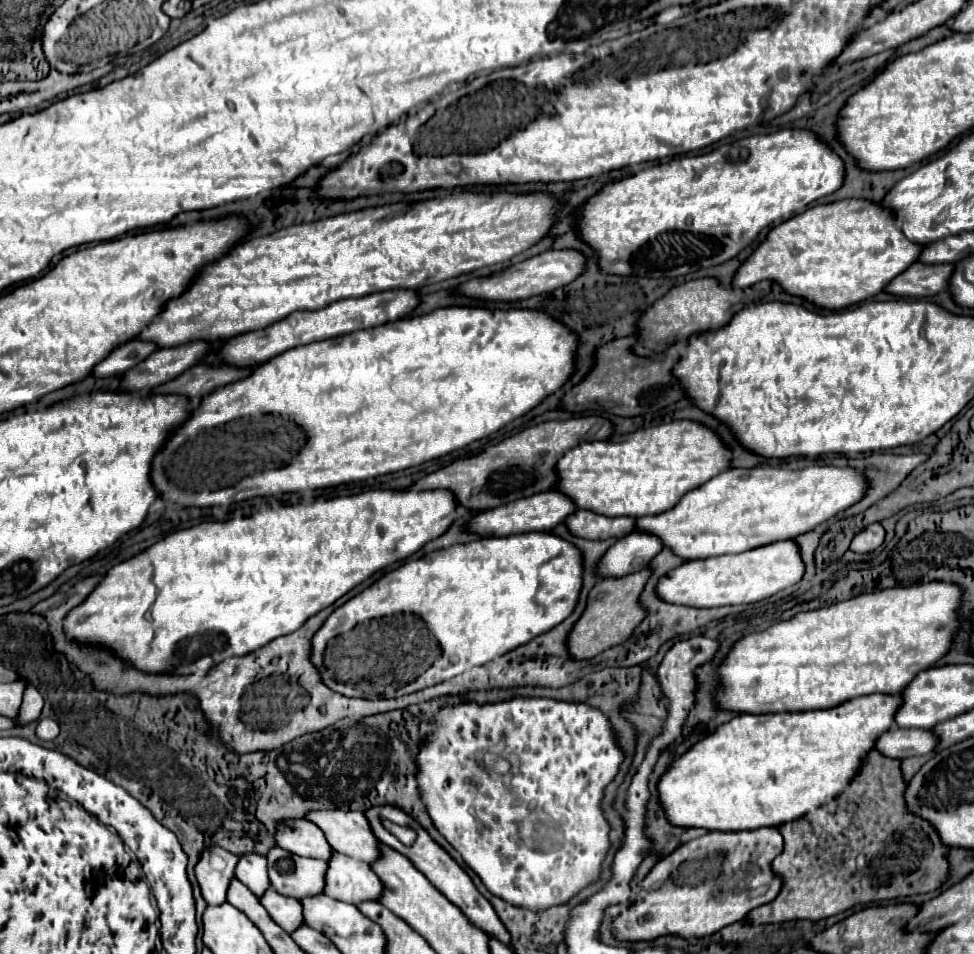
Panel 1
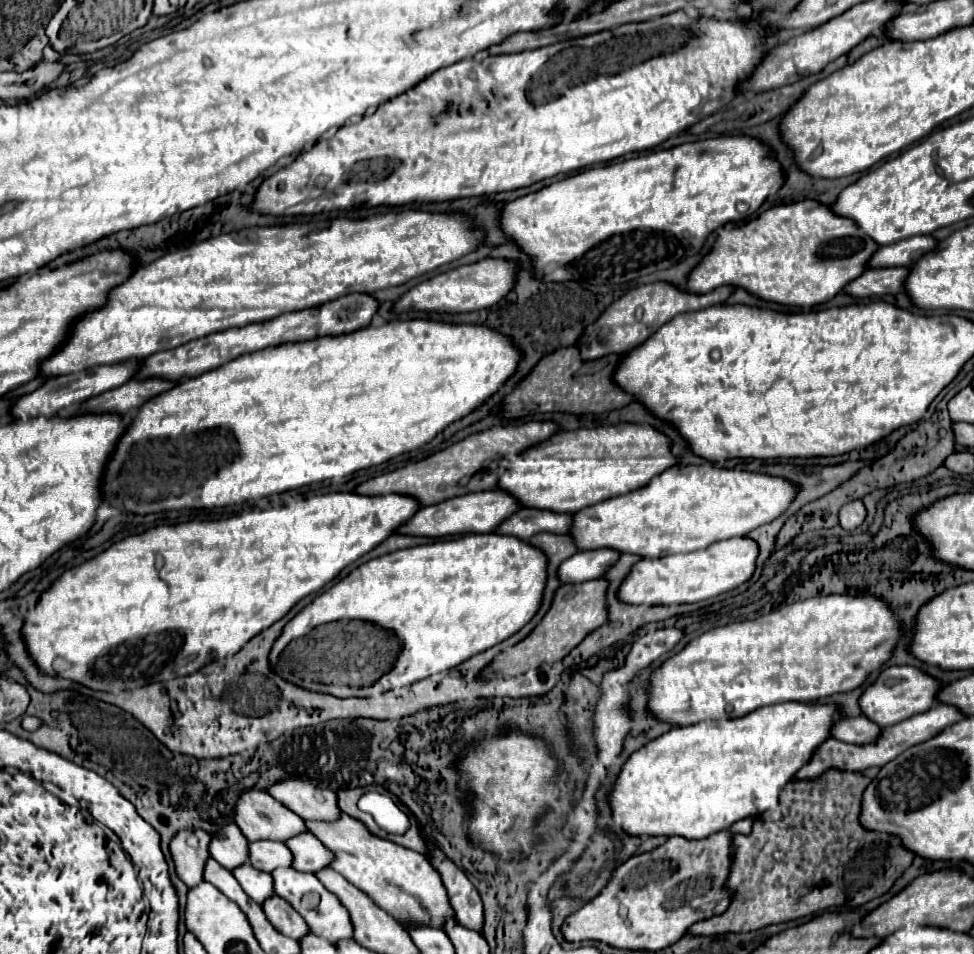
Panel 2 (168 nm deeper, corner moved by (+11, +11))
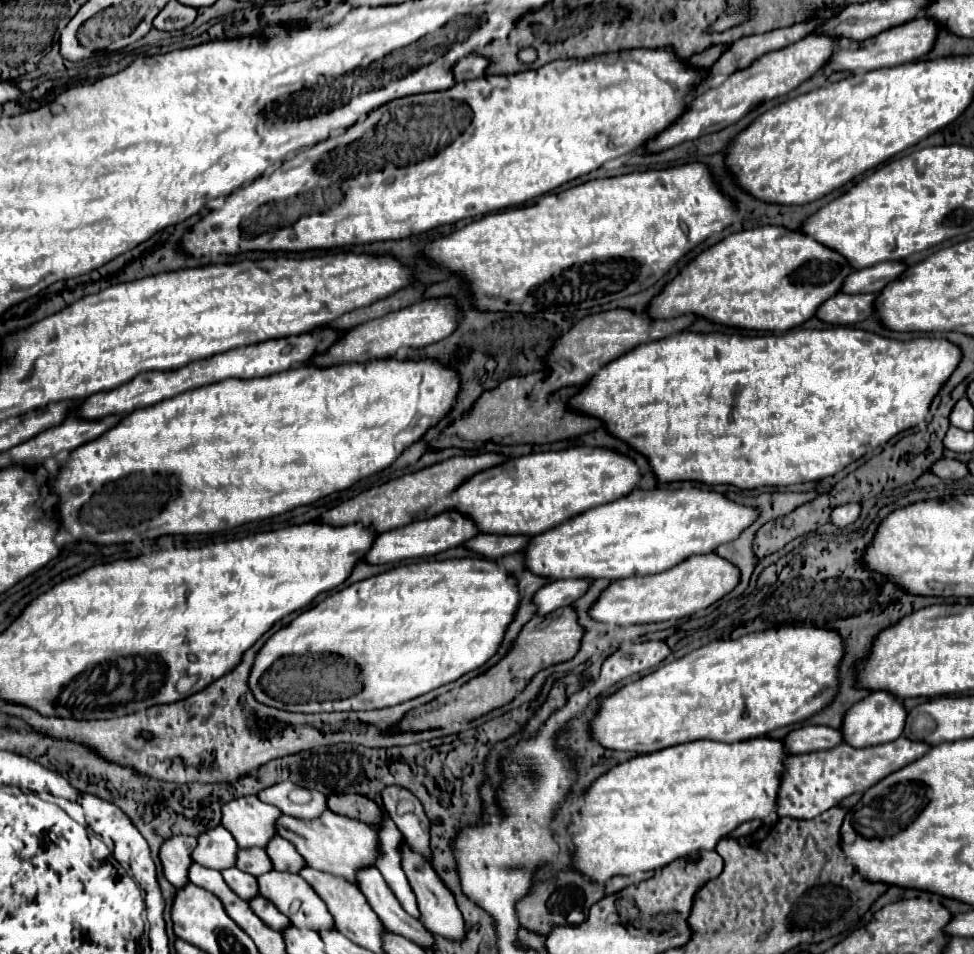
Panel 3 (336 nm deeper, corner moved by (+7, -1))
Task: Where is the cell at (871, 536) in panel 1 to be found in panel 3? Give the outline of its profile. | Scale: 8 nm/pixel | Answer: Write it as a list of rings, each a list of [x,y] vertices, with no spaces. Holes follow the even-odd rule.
[[[847,503],[847,505],[841,505],[841,507],[837,507],[833,511],[831,521],[837,527],[847,527],[847,525],[851,525],[851,523],[855,523],[859,519],[859,513],[861,513],[859,503]]]

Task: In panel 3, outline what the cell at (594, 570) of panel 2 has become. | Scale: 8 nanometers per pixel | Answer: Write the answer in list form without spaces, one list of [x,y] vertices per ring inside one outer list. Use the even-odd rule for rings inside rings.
[[[569,579],[569,581],[551,581],[543,585],[533,599],[537,605],[537,613],[545,615],[559,607],[573,605],[579,597],[587,593],[591,583],[593,579]]]

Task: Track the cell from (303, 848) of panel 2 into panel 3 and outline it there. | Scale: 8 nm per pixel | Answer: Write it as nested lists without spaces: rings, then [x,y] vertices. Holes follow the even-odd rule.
[[[273,837],[265,851],[271,857],[273,867],[277,871],[299,873],[305,867],[305,859],[297,853],[295,845],[291,845],[291,841],[285,841],[283,837]]]

